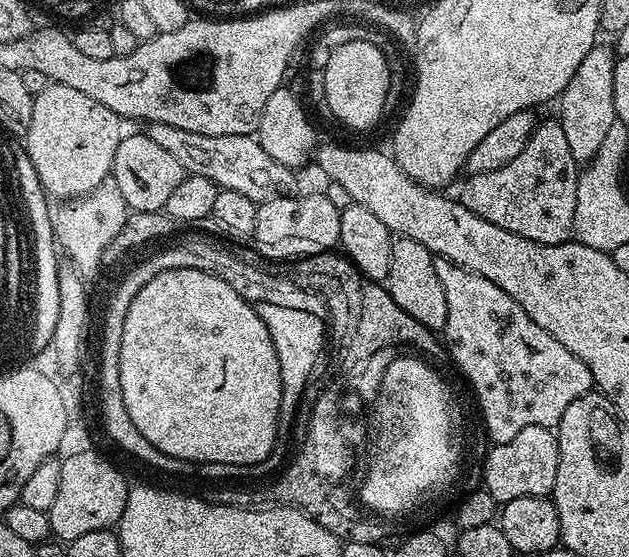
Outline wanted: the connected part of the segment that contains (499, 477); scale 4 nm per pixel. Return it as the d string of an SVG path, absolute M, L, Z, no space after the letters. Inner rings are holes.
M524 426L512 442L494 444L491 452L486 456L486 465L482 468L484 491L492 494L499 505L512 502L512 498L528 498L529 496L549 497L556 486L556 466L558 465L558 437L551 429L544 426Z

